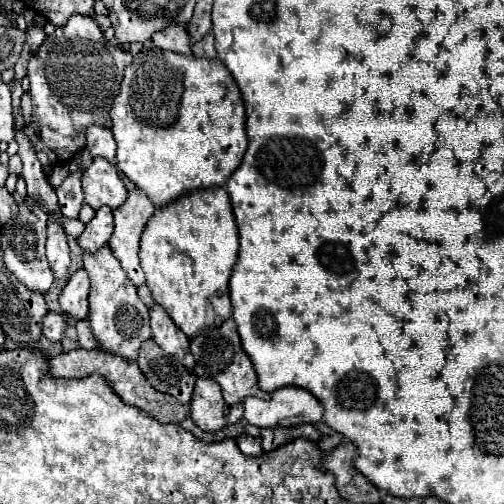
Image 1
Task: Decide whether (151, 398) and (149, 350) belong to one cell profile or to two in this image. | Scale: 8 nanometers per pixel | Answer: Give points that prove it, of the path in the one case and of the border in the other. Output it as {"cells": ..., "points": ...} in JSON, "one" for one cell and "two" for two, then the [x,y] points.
{"cells":"two","points":[[137,361],[141,373],[157,391],[173,395],[181,403],[190,404]]}

